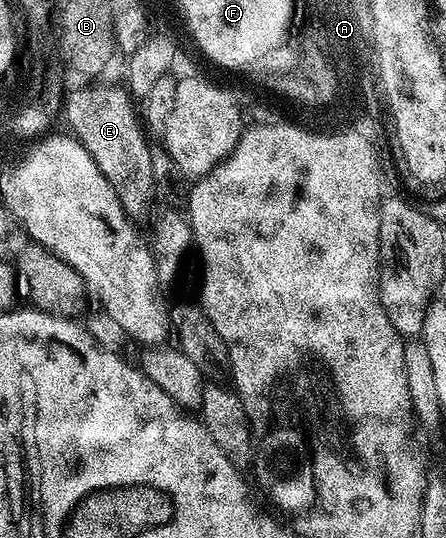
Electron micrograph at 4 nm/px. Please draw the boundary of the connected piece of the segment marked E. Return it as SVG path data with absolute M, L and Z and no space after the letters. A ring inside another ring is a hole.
M83 84L87 85L77 86L71 94L66 94L62 102L62 116L67 116L66 128L83 144L85 151L89 151L93 163L101 167L113 191L117 191L124 209L139 209L150 199L151 192L157 188L157 182L151 162L153 149L152 146L147 146L148 138L145 136L136 102L122 84Z

